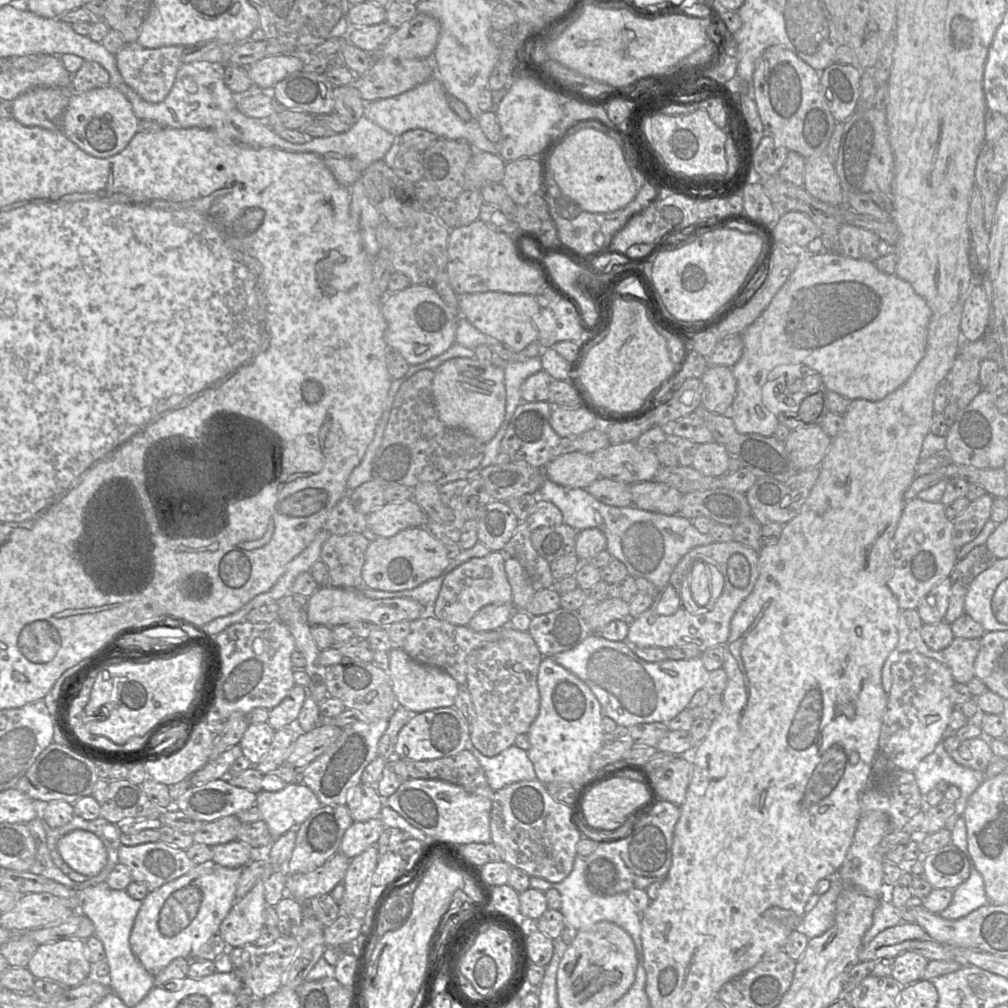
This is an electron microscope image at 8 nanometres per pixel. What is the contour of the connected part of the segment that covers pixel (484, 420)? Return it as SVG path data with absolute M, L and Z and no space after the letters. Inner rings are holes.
M455 357L435 370L432 393L439 419L447 426L463 430L488 443L503 422L506 410L504 369L475 358Z

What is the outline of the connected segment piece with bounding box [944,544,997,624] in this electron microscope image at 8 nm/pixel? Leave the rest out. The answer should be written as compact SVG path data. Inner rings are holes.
M985 544L974 547L965 557L957 560L951 574L950 599L944 620L952 624L964 613L964 601L972 581L997 560L996 556L987 548Z

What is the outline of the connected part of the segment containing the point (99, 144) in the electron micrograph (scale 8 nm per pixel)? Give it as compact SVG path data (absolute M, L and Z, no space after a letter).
M108 85L71 95L63 117L63 133L87 154L107 158L121 152L129 144L138 132L139 121L129 100Z

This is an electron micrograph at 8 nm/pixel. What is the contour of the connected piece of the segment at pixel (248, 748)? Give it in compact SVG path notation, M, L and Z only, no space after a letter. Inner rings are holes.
M268 722L249 724L238 745L241 748L242 755L252 765L257 765L267 754L274 732Z

